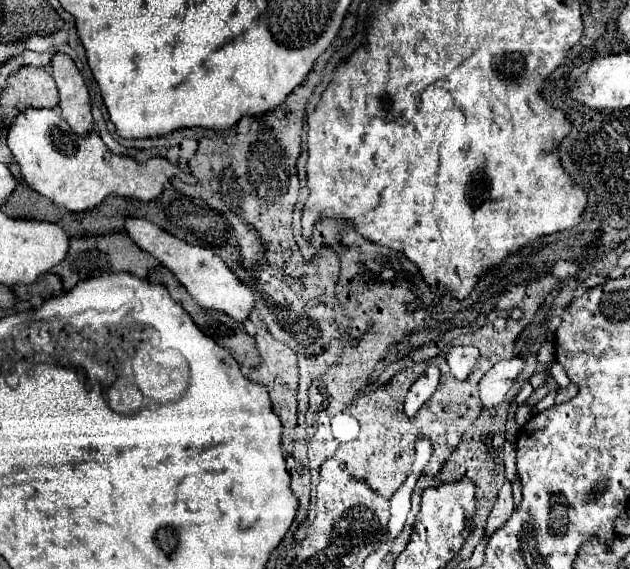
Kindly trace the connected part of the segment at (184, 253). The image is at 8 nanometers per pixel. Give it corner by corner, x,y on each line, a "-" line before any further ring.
126,218
124,222
128,236
148,254
152,254
160,264
164,264
166,268
170,268
170,272
184,284
184,288
188,290
188,294
204,308
216,308
222,310
224,314
228,314
230,318
244,322
254,306
254,294
250,288
246,288
236,274
208,248
202,246
194,246
188,244
172,234
168,234
166,230
162,230
160,226
144,220
144,218

